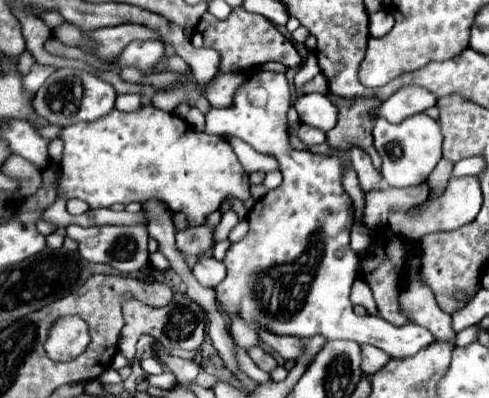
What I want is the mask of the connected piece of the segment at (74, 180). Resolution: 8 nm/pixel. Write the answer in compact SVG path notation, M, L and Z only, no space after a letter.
M145 105L137 113L123 113L113 109L99 121L77 123L63 129L61 139L65 143L63 161L61 161L61 181L59 193L65 193L67 199L83 199L91 209L111 207L115 203L143 203L147 199L161 199L169 205L171 211L185 211L193 225L201 225L213 209L219 209L227 195L235 195L245 201L249 193L249 175L243 171L233 147L223 137L207 135L195 131L183 117L175 113L165 113L153 105Z

